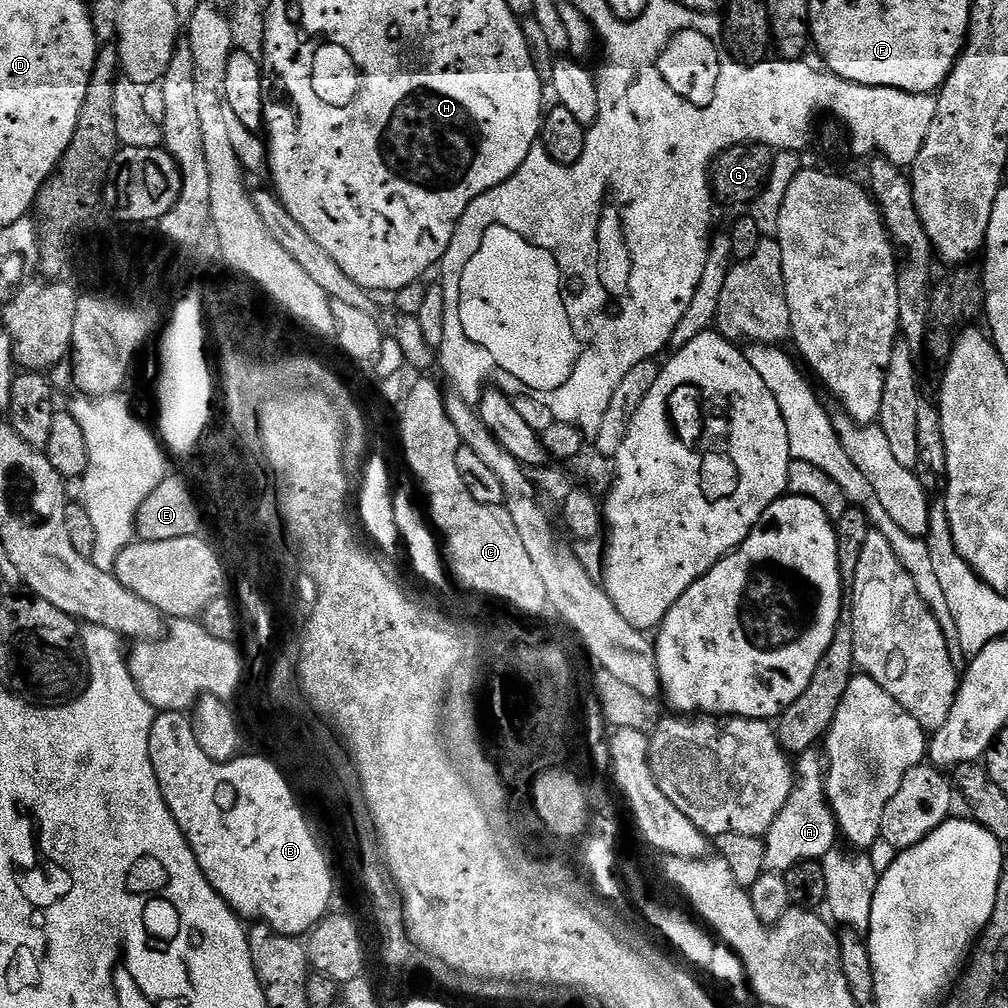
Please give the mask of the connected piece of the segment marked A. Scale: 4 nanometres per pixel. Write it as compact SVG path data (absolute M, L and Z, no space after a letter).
M808 748L797 755L794 764L794 783L790 798L771 823L764 837L766 848L765 871L785 873L790 867L807 860L821 860L831 849L837 847L839 828L824 793L826 766L823 753Z

